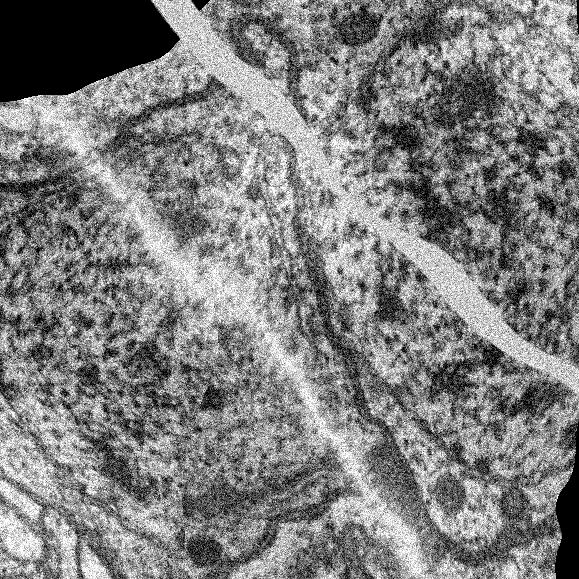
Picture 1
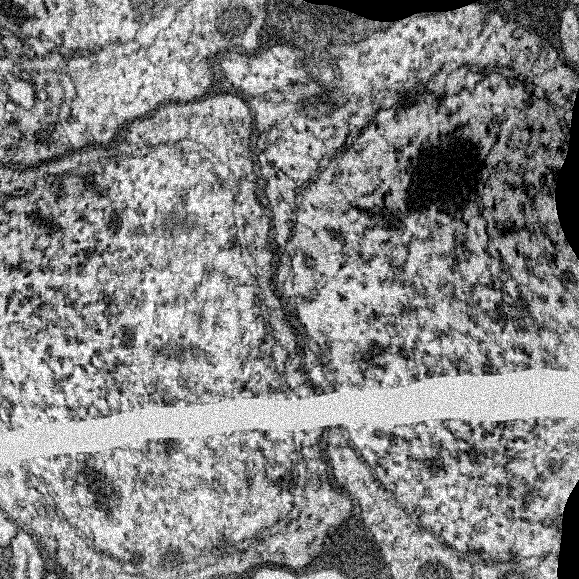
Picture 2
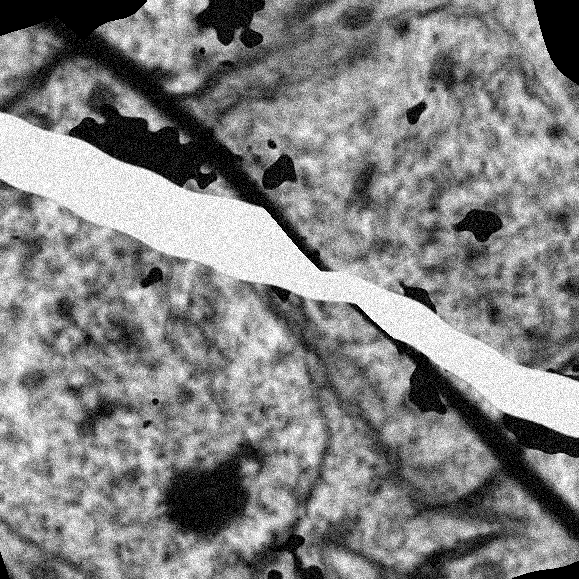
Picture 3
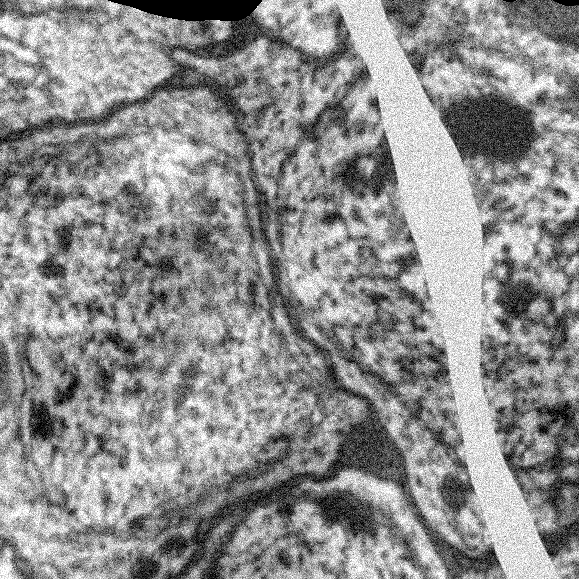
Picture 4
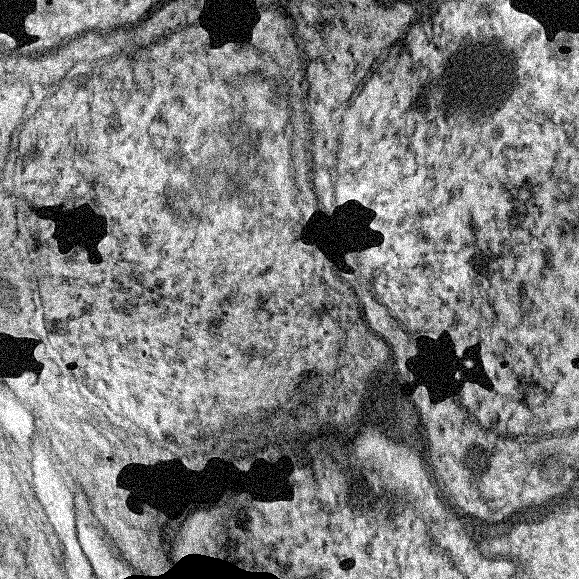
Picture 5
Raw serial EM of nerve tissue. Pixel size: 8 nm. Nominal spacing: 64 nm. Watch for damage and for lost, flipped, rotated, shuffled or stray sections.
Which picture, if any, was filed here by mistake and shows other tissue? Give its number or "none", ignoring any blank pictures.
none

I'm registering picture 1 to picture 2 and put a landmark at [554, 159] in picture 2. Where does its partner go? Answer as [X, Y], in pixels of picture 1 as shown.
[571, 89]

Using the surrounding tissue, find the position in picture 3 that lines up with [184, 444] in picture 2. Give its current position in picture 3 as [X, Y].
[344, 183]

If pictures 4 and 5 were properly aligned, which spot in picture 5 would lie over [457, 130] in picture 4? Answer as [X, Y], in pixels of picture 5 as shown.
[454, 79]

